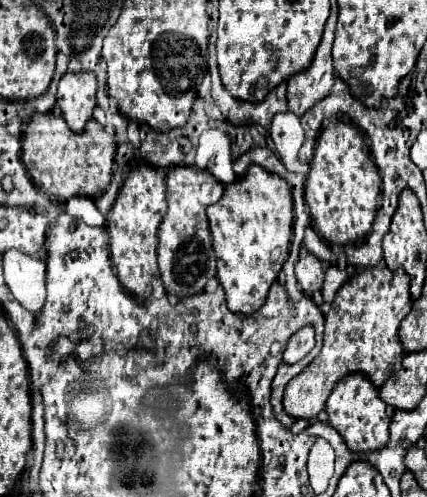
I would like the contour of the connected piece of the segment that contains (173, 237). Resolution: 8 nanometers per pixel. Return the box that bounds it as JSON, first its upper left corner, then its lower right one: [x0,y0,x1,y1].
[158,166,224,298]

